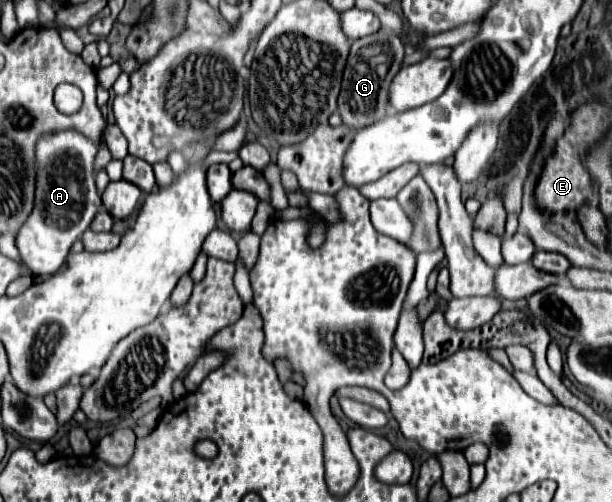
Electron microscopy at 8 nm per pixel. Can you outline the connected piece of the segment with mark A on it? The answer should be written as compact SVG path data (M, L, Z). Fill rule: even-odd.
M58 131L40 137L36 147L36 205L32 215L28 215L28 223L16 233L20 259L34 275L60 269L72 243L90 227L98 213L100 195L94 185L96 151L96 143L80 135L80 131Z

